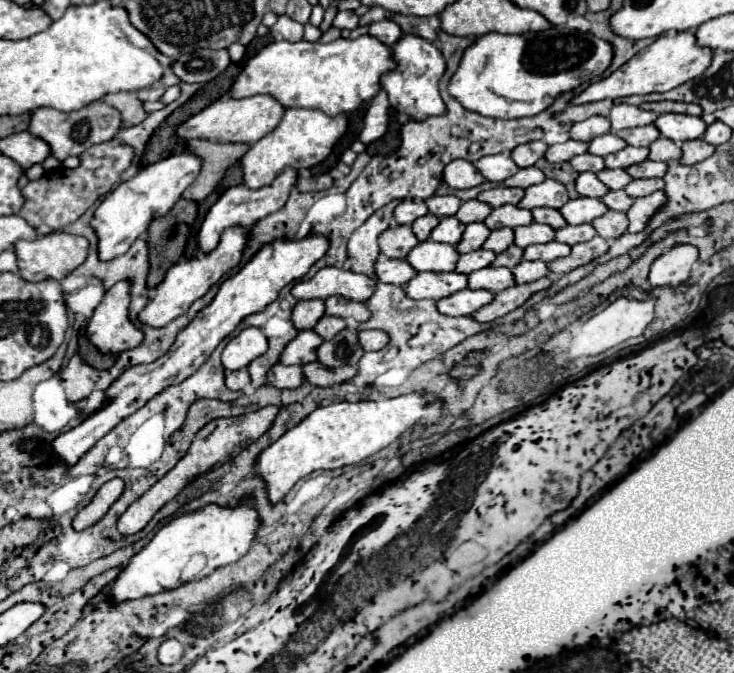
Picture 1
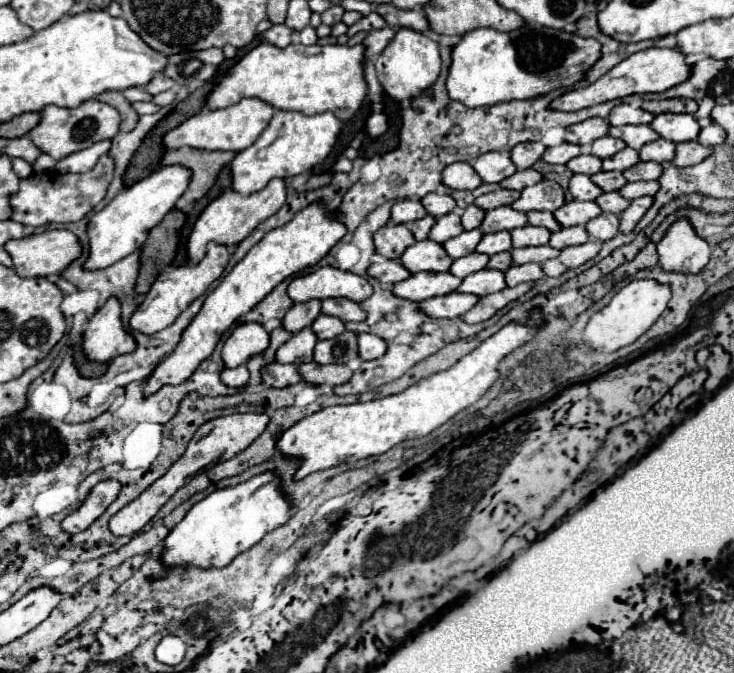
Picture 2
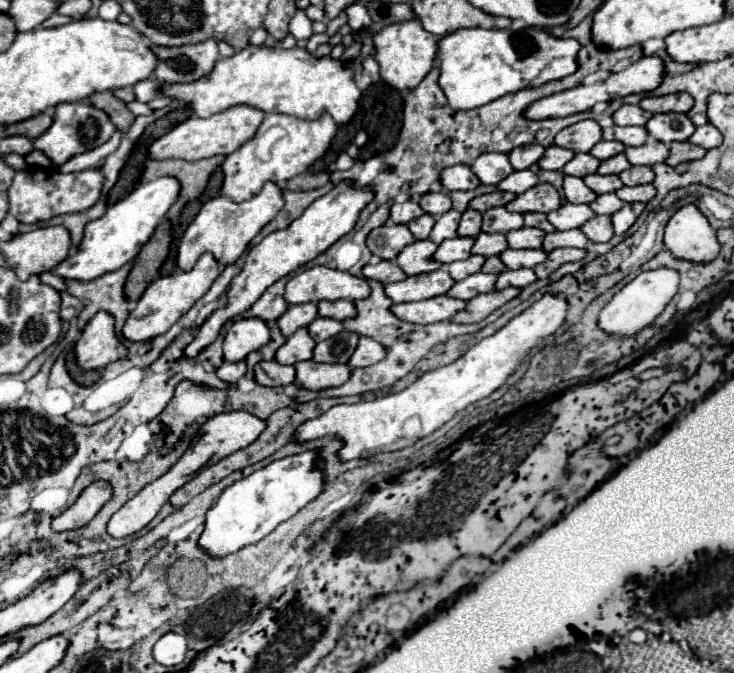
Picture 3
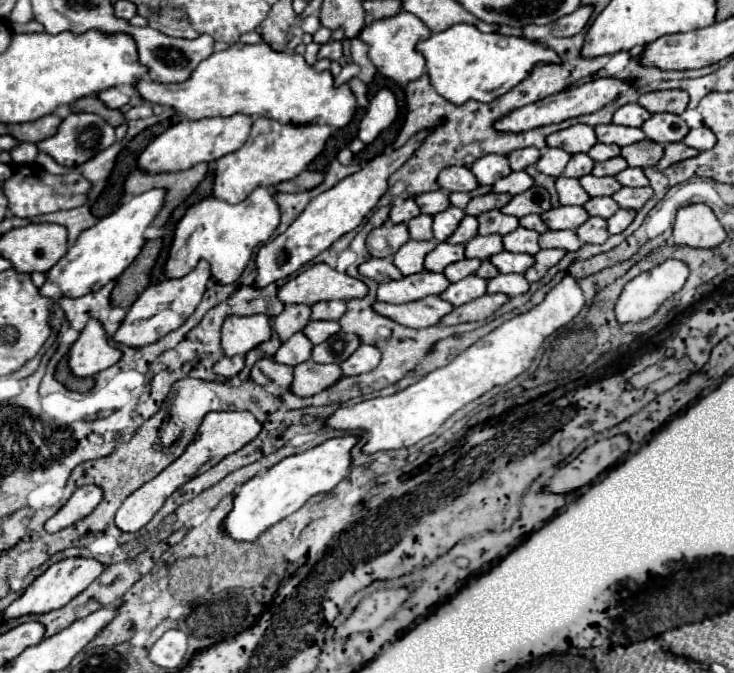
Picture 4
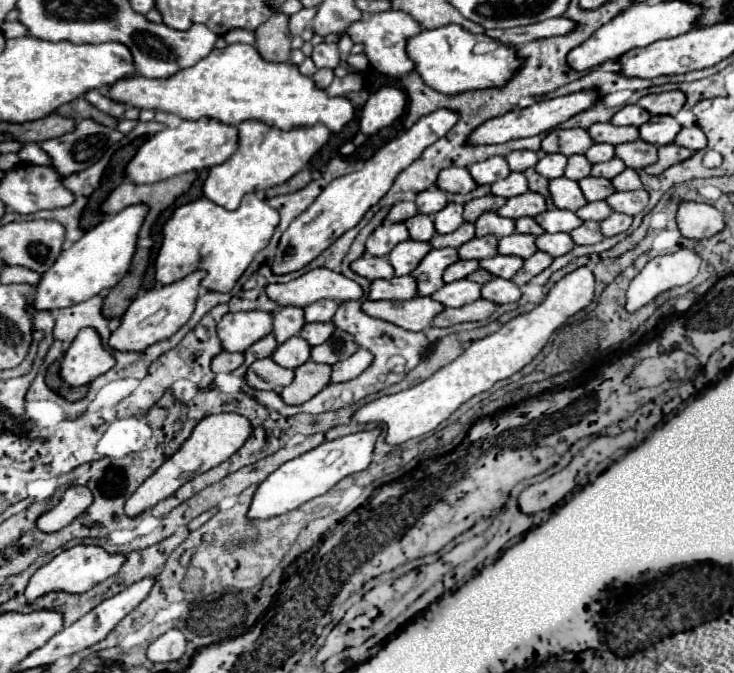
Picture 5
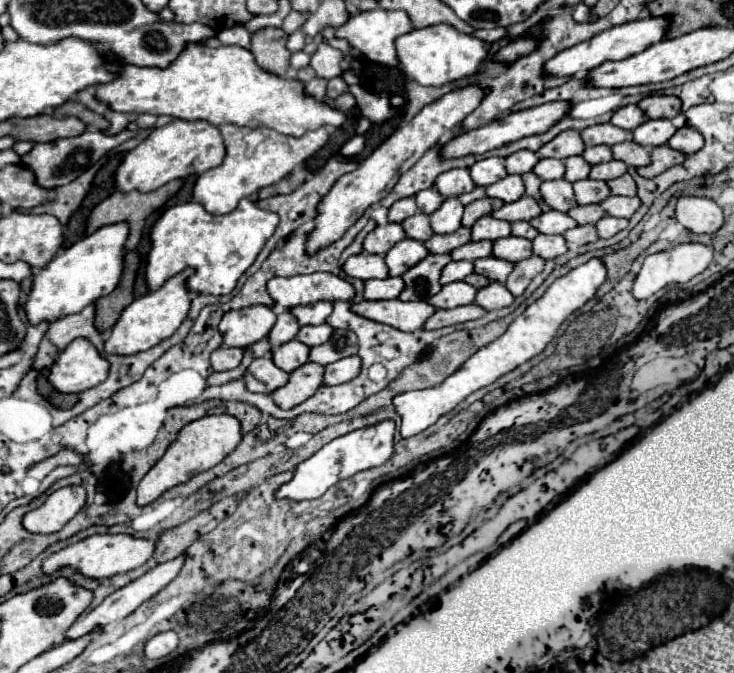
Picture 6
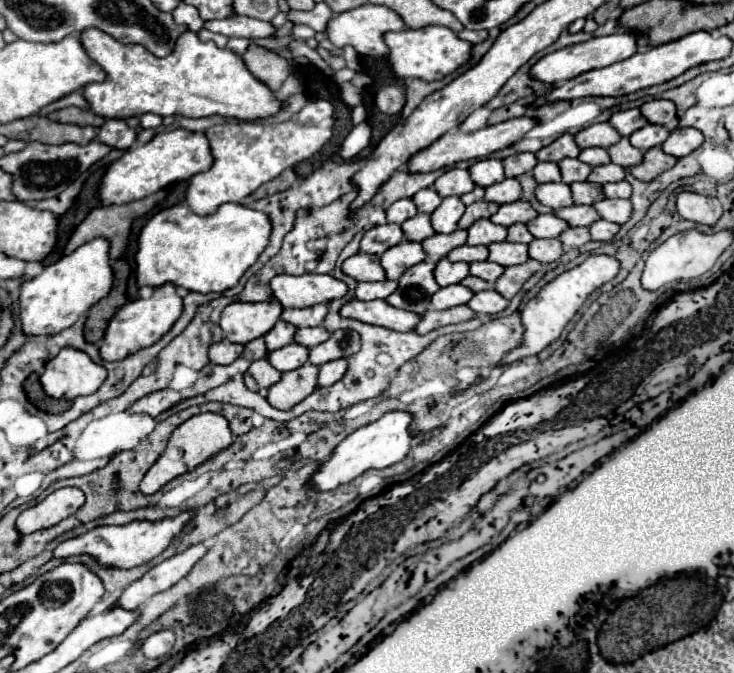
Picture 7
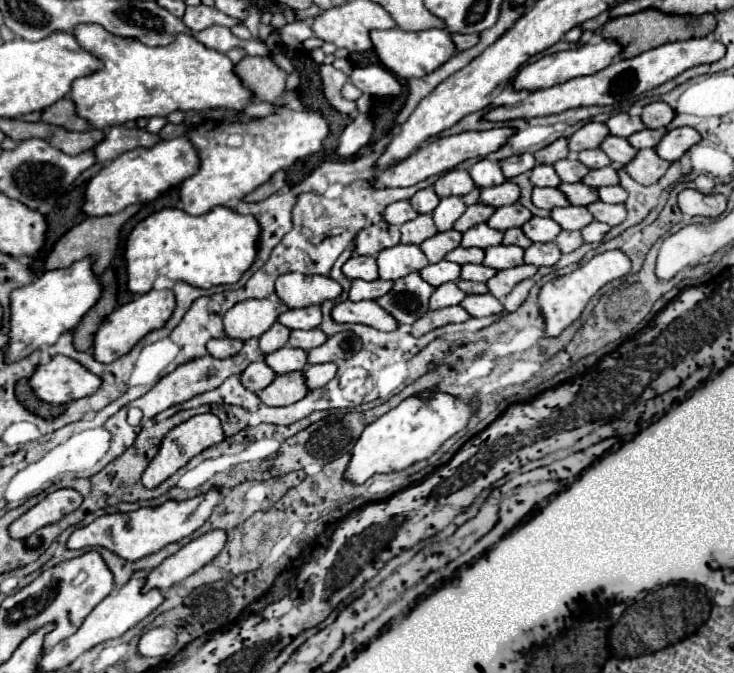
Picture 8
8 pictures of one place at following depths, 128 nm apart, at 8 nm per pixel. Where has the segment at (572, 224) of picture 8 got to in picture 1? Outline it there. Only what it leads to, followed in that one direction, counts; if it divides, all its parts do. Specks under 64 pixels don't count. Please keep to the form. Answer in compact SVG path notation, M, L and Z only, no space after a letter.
M610 190L606 196L600 198L610 210L620 210L620 212L626 212L630 206L632 206L632 198L624 192L624 190Z

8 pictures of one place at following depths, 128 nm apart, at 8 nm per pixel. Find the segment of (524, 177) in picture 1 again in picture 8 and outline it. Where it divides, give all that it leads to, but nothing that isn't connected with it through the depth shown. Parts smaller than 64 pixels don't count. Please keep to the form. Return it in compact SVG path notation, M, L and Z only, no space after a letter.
M504 182L500 186L490 186L480 190L480 202L492 208L502 208L508 204L516 204L520 198L520 188L512 182Z

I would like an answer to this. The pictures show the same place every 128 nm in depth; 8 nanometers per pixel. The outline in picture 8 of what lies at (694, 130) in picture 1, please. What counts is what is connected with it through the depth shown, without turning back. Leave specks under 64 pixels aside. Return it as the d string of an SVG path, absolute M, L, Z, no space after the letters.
M644 128L632 136L628 136L628 142L630 146L634 146L636 150L642 150L642 148L656 148L656 144L662 140L664 132L662 130L650 130L650 128Z

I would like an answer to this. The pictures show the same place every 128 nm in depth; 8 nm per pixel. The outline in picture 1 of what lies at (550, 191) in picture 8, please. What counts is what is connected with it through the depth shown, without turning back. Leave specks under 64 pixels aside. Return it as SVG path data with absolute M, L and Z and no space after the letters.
M582 172L576 178L576 192L588 198L602 198L608 192L608 188L596 178L594 172Z

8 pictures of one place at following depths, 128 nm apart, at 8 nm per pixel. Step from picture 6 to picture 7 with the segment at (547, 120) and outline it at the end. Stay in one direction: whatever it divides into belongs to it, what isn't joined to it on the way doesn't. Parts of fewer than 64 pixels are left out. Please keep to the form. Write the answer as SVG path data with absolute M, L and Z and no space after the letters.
M512 118L494 126L486 126L482 130L476 132L462 132L460 128L454 128L452 132L446 132L444 136L440 136L432 146L416 152L416 156L408 158L406 170L412 174L422 174L422 172L432 172L432 170L440 170L440 168L448 168L456 162L462 160L470 160L470 158L486 158L496 150L502 150L514 142L518 142L530 128L536 126L536 120L532 118Z

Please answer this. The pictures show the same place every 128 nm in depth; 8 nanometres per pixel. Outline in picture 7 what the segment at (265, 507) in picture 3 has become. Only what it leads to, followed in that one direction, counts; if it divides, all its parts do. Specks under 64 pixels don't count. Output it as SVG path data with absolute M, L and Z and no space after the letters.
M394 410L394 412L384 414L380 420L358 428L342 444L338 444L338 448L334 450L334 454L328 460L324 460L320 470L312 476L312 486L316 486L316 490L334 490L334 488L338 488L342 484L352 482L354 478L358 478L366 470L394 466L396 462L400 462L400 460L404 460L408 456L408 452L410 452L410 448L414 444L426 442L430 436L440 432L440 428L434 428L428 434L418 436L418 434L410 432L410 424L412 424L412 414L410 412Z

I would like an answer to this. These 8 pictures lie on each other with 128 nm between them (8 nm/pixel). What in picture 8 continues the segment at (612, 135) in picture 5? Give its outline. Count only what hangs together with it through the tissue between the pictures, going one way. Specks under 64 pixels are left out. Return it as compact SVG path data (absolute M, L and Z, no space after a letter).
M586 122L580 130L576 130L568 138L568 150L570 154L588 150L588 148L598 148L600 142L608 136L608 126L600 122Z

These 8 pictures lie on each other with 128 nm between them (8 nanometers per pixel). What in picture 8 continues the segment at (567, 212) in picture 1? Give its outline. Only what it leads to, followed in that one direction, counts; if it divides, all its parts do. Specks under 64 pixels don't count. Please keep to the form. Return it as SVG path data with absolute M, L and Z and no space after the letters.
M532 218L522 226L522 232L532 242L552 242L560 234L560 226L552 218Z

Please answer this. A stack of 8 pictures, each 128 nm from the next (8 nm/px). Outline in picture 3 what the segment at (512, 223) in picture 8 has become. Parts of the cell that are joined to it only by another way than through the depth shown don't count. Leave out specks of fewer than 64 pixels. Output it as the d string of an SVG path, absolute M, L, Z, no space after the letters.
M536 184L530 190L522 192L516 196L516 200L512 200L506 210L508 212L552 212L560 206L560 194L556 192L556 188L552 184Z

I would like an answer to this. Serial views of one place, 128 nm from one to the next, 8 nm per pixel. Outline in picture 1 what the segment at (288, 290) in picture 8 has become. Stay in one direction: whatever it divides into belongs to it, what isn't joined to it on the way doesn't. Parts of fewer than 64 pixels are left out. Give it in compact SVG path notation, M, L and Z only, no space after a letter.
M326 266L320 268L314 278L296 282L292 288L292 296L298 300L312 300L312 298L330 298L330 296L344 296L354 302L366 302L374 294L376 282L364 274L356 274L350 270Z

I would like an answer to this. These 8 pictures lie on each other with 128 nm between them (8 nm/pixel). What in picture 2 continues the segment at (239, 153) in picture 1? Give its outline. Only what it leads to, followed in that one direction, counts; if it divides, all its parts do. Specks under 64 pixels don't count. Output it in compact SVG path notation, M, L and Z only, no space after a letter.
M180 148L180 150L168 150L164 152L160 166L172 166L180 164L188 170L192 170L192 178L188 184L188 190L180 196L176 202L176 210L182 210L184 206L192 204L194 200L200 200L206 196L206 192L212 188L218 172L232 162L236 154L234 152L206 152L206 150L194 150L194 148Z

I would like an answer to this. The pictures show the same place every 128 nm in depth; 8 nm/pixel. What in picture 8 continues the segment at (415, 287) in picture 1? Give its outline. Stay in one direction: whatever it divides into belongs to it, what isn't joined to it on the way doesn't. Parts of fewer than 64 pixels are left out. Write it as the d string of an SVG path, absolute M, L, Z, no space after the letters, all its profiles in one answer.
M352 280L352 288L348 298L352 302L360 302L360 300L378 300L380 296L388 294L390 288L394 286L394 282L386 282L386 280Z

